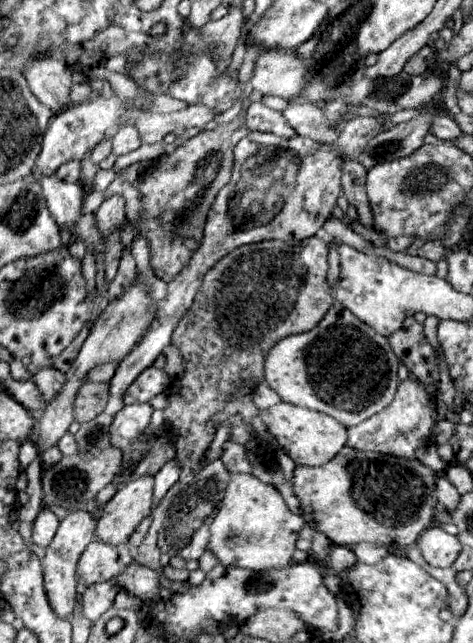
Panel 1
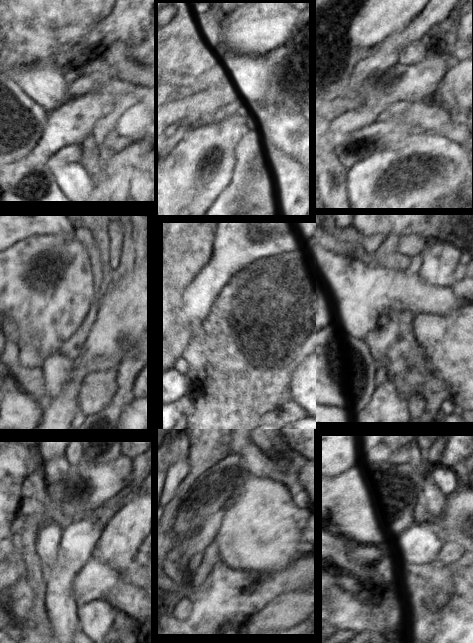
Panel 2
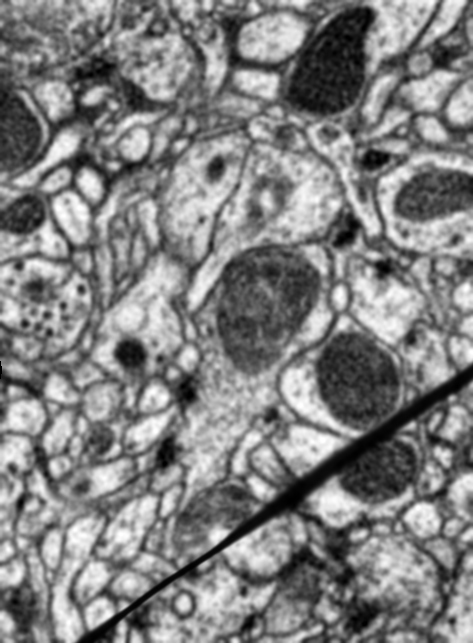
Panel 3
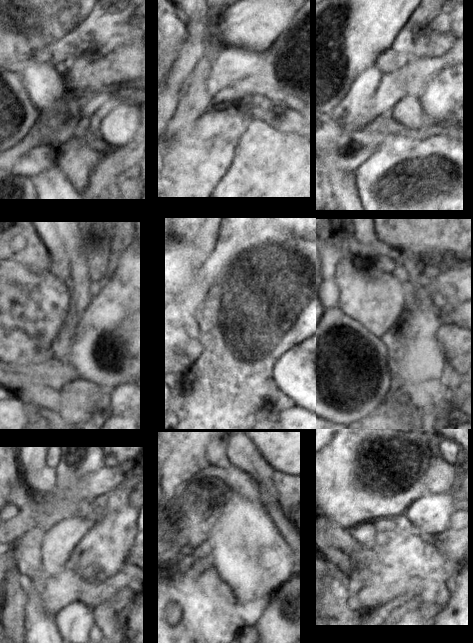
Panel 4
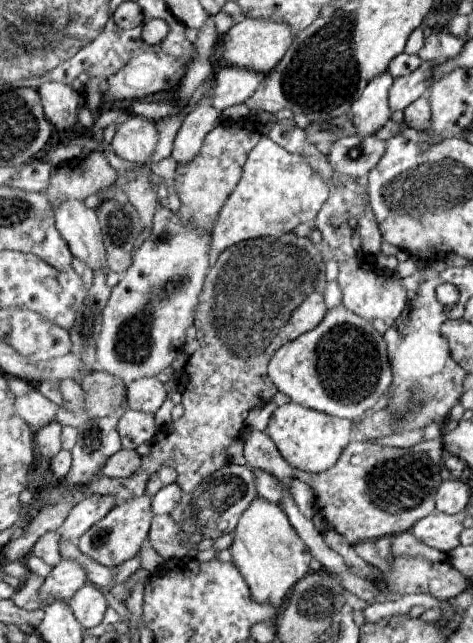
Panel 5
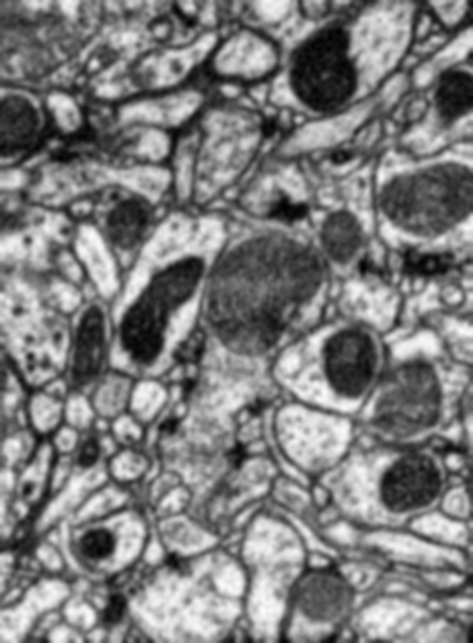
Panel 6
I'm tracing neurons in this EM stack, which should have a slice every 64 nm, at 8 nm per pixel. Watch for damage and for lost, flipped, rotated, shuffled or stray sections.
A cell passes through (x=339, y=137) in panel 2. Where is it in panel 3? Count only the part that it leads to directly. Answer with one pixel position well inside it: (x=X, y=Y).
(x=400, y=116)

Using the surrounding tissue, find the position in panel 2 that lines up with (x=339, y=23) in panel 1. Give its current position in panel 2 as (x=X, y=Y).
(x=326, y=17)

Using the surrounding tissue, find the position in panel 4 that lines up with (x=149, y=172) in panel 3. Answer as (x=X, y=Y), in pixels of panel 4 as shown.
(x=133, y=154)

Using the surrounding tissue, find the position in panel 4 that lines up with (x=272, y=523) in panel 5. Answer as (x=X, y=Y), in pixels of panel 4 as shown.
(x=256, y=526)

